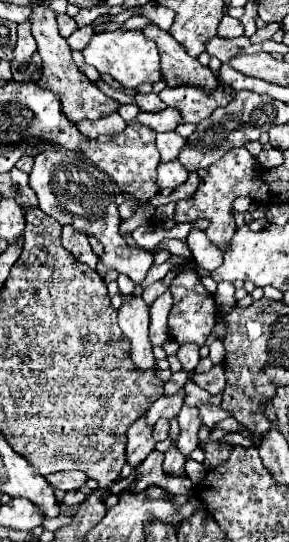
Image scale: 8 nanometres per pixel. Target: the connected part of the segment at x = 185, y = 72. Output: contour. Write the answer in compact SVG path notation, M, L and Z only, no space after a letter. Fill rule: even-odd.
M156 24L146 26L142 32L158 44L162 58L162 78L168 86L174 88L180 84L192 84L208 88L208 92L212 92L212 88L218 88L218 80L214 78L210 68L204 68L196 58L188 56L184 48L180 48L180 44L172 36L168 36L168 32L160 30Z

